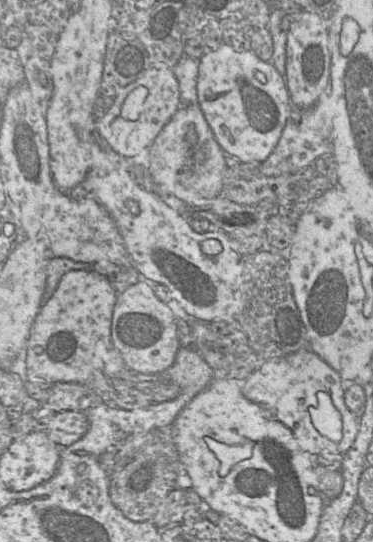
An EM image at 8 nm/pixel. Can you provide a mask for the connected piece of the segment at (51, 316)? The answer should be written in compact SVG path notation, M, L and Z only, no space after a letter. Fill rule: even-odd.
M86 270L65 273L52 296L41 306L28 337L26 354L27 378L48 383L75 382L95 391L110 408L119 408L110 377L104 374L103 358L111 345L111 324L117 294L106 277Z

